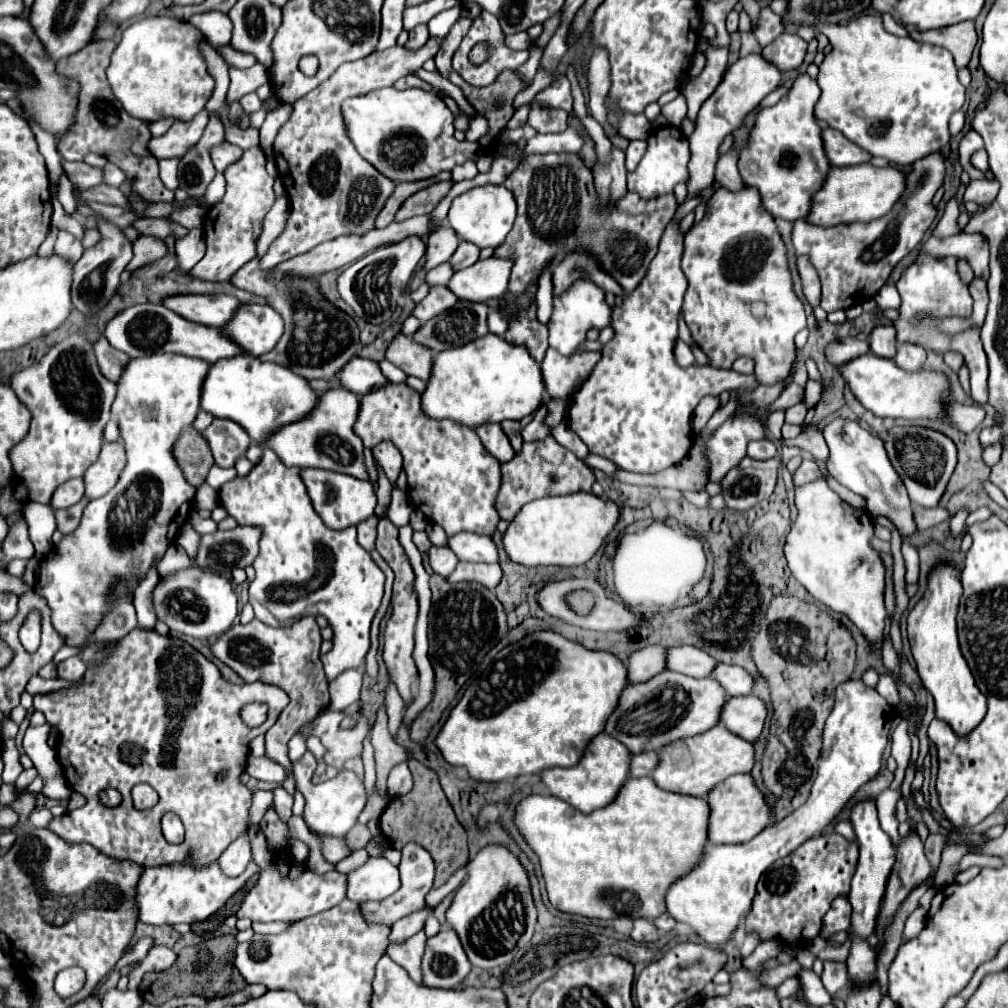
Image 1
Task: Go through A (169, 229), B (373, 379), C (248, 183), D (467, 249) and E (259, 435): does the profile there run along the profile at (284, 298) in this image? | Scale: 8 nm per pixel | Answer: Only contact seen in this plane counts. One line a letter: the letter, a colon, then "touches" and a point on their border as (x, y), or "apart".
A: apart
B: touches (345, 365)
C: touches (241, 266)
D: apart
E: touches (284, 366)

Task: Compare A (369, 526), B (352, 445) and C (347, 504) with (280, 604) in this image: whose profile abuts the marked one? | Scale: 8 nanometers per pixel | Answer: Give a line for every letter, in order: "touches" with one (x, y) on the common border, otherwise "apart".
A: touches (359, 543)
B: touches (281, 459)
C: touches (328, 526)

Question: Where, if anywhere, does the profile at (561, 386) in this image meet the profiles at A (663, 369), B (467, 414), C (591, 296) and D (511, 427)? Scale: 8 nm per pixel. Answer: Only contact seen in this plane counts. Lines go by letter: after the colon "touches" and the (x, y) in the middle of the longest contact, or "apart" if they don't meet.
A: touches (586, 378)
B: touches (543, 379)
C: touches (562, 354)
D: apart

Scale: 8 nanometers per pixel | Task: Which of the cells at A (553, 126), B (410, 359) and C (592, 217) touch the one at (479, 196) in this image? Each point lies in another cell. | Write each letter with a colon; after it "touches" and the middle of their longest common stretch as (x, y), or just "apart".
A: apart
B: apart
C: touches (516, 213)

